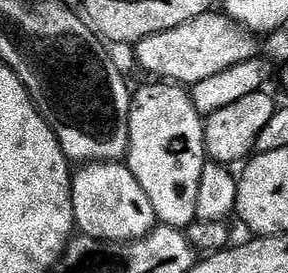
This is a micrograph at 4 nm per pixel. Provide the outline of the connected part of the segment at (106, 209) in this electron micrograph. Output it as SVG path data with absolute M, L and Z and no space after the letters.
M97 161L82 165L72 175L72 210L74 225L84 236L97 241L112 237L118 242L133 242L143 239L156 229L157 221L151 200L139 185L128 165L121 162Z

